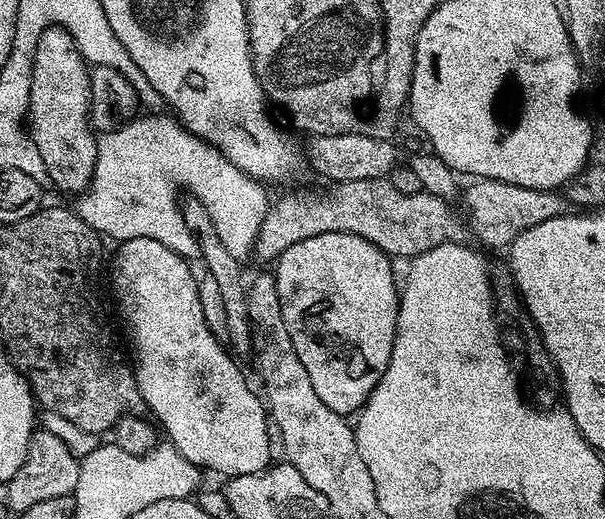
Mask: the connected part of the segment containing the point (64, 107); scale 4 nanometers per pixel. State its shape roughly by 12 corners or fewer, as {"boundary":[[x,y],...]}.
{"boundary":[[61,25],[36,41],[28,130],[47,180],[90,186],[90,71]]}

